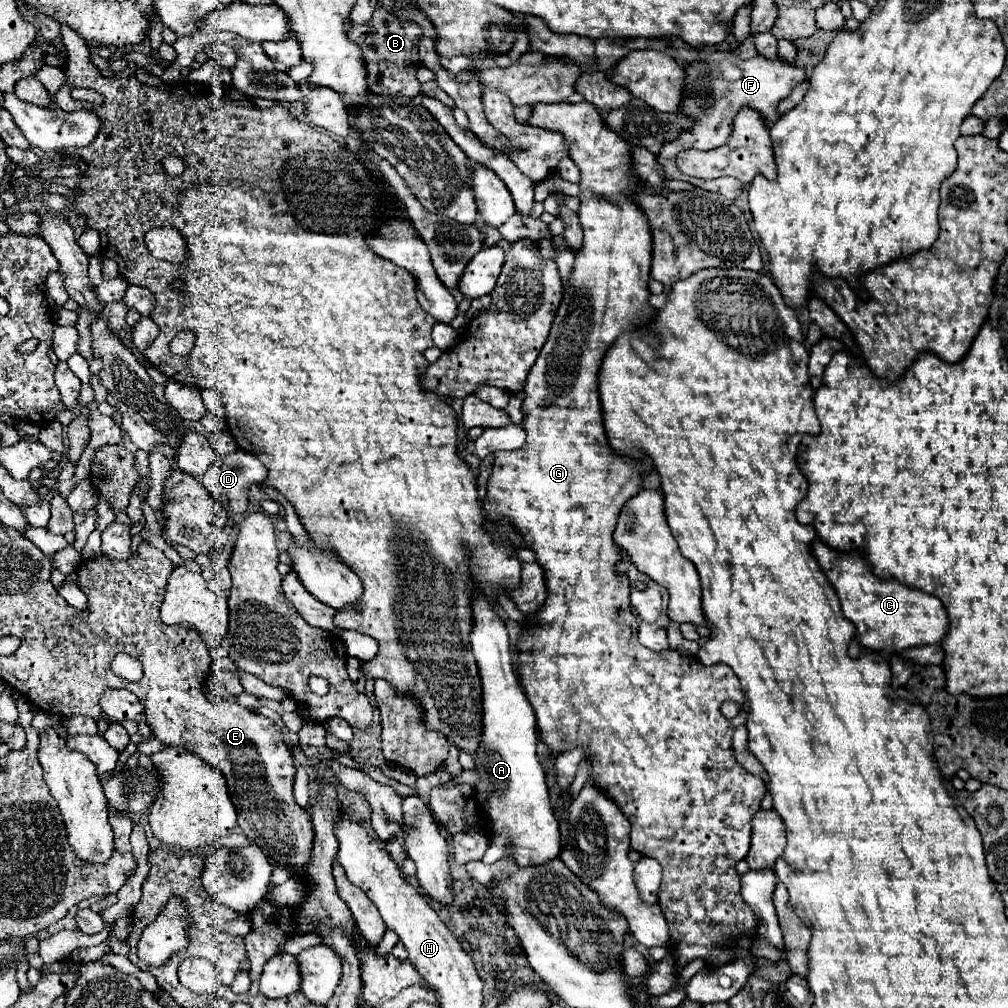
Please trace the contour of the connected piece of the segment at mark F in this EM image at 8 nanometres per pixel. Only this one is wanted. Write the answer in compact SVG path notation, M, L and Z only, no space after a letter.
M717 51L711 57L707 57L705 61L693 61L689 65L685 65L685 83L683 83L683 97L681 97L681 111L679 113L691 117L693 123L687 131L681 131L677 139L663 143L661 151L657 153L657 163L663 167L663 177L665 179L681 179L681 181L689 182L705 191L721 193L723 197L735 201L743 191L743 185L737 179L721 177L704 180L683 175L675 167L677 153L683 149L711 151L711 149L725 145L727 135L731 133L733 117L737 115L737 111L741 107L751 107L771 127L781 117L777 113L779 101L787 99L789 93L793 91L793 87L799 85L801 81L805 81L805 71L801 67L785 65L779 59L769 61L761 55L743 61L743 59L735 59L735 55L731 55L729 51L721 51L721 55Z

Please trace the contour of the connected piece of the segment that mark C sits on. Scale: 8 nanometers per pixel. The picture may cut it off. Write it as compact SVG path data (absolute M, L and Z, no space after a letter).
M815 539L811 543L811 553L815 555L821 571L833 585L835 593L841 599L841 607L845 617L855 625L855 639L849 645L849 655L859 657L861 649L871 649L875 653L901 653L909 647L941 643L947 633L949 619L945 615L945 607L937 597L927 593L919 593L917 589L909 589L901 583L877 579L859 553L839 553Z

